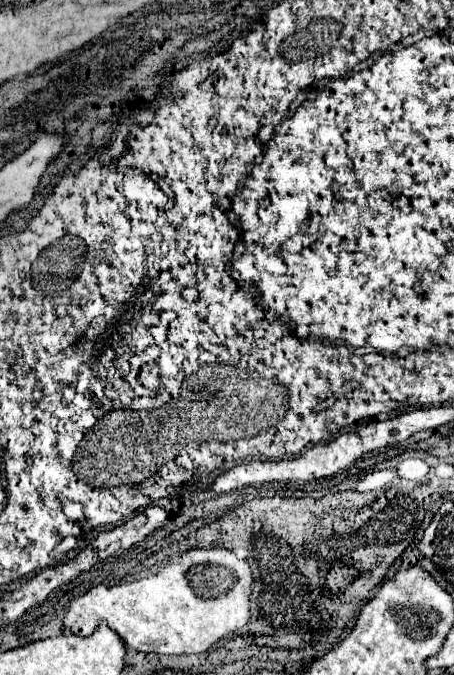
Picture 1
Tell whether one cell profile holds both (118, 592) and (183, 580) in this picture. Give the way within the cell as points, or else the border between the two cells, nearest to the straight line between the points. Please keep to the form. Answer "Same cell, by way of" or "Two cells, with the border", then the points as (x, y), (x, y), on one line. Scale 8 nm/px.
Same cell, by way of (152, 596)

